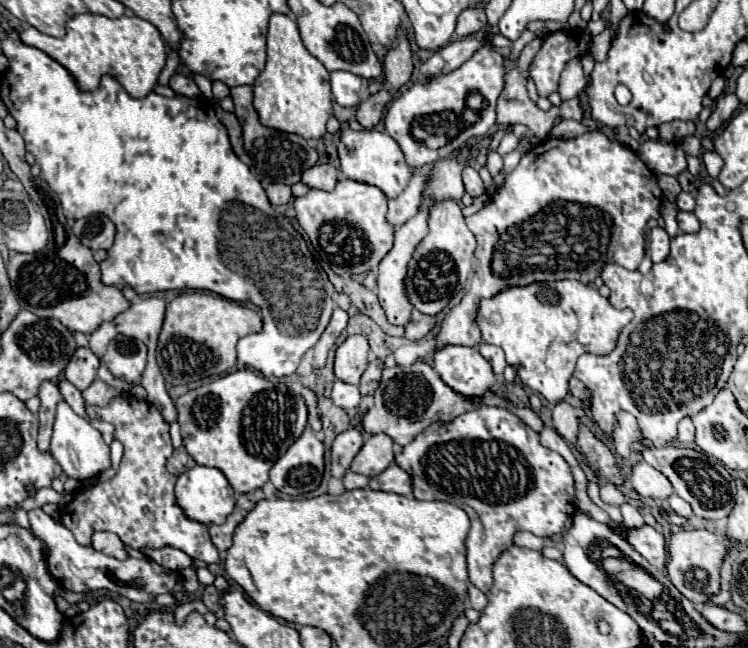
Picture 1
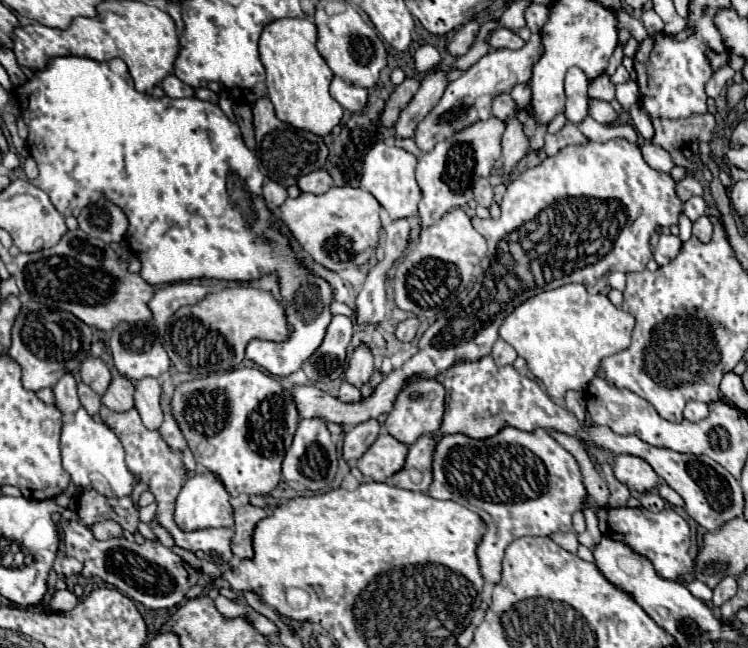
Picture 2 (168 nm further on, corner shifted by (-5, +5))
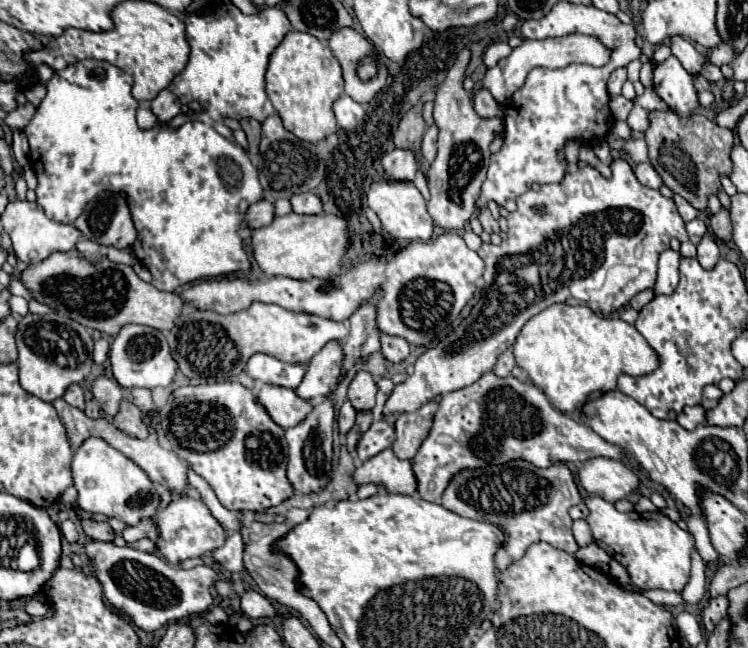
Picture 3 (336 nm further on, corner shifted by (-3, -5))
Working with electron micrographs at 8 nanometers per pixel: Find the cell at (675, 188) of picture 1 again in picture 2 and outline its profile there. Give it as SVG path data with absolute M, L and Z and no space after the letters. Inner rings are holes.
M686 176L686 178L682 178L678 184L676 184L676 194L678 194L678 198L682 200L682 202L686 202L688 198L692 198L692 196L700 196L702 194L702 186L700 186L700 182L694 178L694 176Z

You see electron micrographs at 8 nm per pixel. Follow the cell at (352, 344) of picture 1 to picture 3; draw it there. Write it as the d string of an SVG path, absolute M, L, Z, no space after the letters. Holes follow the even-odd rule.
M358 372L348 386L348 400L358 412L372 410L376 404L376 384L368 372Z

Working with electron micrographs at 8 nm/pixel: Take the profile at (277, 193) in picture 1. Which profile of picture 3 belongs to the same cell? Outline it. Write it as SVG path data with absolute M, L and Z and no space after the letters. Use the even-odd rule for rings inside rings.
M260 200L260 202L252 204L246 210L246 218L244 220L246 220L248 228L252 228L252 230L262 228L262 226L268 226L274 220L274 206L272 206L272 202Z

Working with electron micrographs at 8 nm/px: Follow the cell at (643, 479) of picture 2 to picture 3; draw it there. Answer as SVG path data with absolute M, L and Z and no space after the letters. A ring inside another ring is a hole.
M590 458L578 466L578 480L588 494L602 496L606 502L618 502L638 488L638 476L612 458Z

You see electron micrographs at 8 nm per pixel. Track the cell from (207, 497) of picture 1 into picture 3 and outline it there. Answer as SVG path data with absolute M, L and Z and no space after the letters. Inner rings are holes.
M184 496L170 502L164 510L160 510L154 516L154 522L158 526L158 538L154 540L154 544L158 546L160 558L168 560L172 566L178 566L182 560L188 558L200 558L220 548L226 540L226 530L220 526L220 522L210 514L204 502L192 496Z

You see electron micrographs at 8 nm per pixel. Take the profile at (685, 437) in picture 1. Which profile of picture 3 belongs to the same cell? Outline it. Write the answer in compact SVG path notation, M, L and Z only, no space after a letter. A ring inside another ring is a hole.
M686 406L676 418L676 422L686 430L694 430L704 420L706 420L706 410L702 406Z

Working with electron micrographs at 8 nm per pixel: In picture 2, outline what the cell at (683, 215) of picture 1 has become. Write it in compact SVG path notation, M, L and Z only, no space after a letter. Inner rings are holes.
M700 216L696 222L694 222L694 228L692 228L694 236L698 236L702 242L708 242L712 238L712 224L708 220L708 216Z

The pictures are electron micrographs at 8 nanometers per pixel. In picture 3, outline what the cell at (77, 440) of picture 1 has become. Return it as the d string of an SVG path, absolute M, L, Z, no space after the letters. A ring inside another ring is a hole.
M88 438L74 452L72 474L78 490L78 506L86 512L118 518L126 526L136 526L142 518L150 518L160 510L160 490L146 472L102 438Z

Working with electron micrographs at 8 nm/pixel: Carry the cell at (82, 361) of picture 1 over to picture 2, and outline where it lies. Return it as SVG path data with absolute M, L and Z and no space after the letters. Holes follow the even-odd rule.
M88 354L86 360L82 360L82 364L80 364L80 376L82 376L84 384L88 384L96 394L102 396L110 384L112 372L100 358Z

